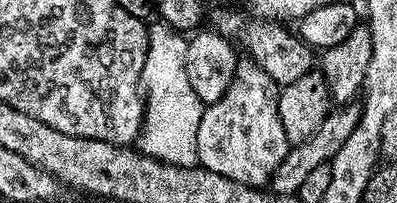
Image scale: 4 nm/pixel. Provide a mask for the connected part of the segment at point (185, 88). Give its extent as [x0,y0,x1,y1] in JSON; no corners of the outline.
[137,22,205,168]

